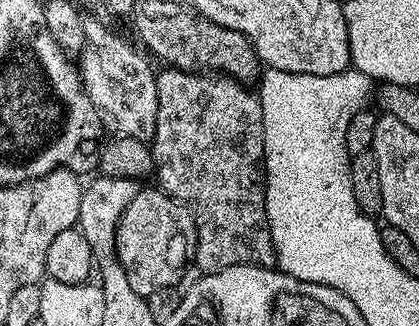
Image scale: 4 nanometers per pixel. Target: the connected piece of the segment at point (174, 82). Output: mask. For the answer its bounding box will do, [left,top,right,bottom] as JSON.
[151,66,277,274]

